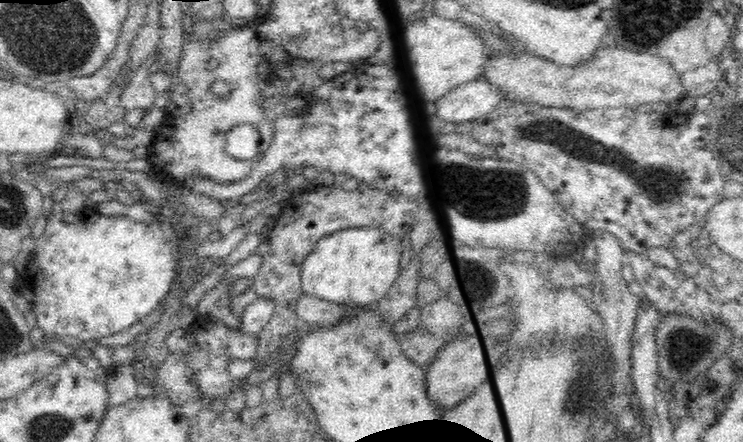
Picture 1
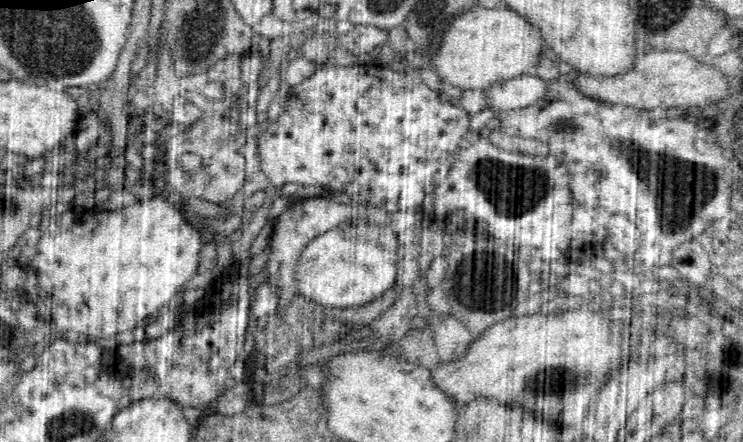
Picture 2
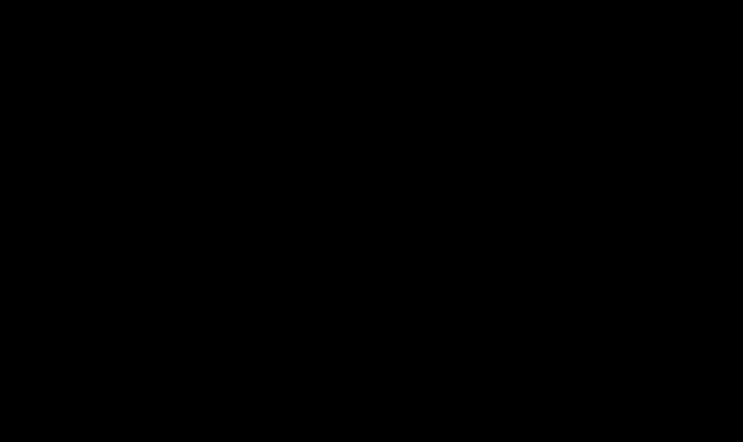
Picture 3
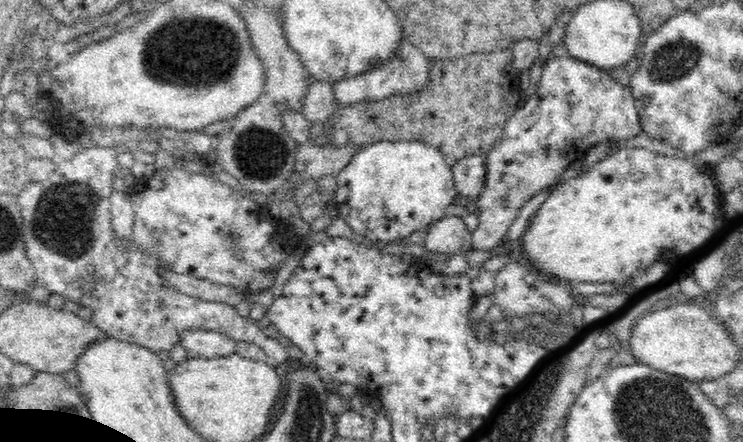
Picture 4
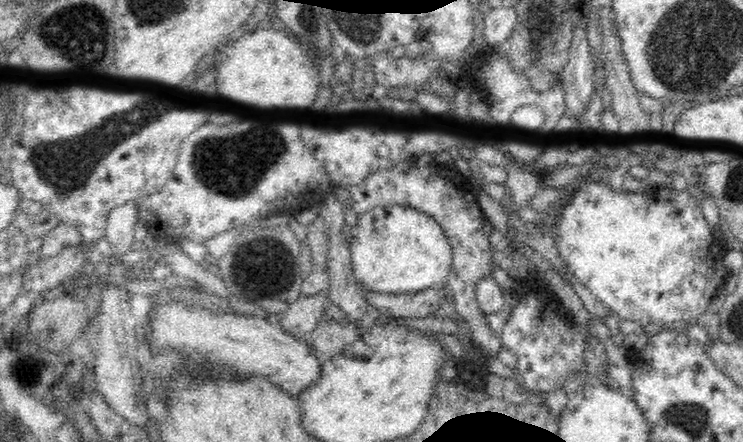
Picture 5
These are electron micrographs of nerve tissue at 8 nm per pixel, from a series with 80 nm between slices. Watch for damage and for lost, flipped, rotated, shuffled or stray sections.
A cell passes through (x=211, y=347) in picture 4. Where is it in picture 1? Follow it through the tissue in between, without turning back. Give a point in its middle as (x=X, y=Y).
(x=474, y=100)

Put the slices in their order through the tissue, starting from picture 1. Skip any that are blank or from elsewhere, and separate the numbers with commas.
1, 5, 2, 4

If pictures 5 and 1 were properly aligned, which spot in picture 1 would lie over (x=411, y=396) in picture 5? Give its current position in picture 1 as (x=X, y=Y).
(x=342, y=404)

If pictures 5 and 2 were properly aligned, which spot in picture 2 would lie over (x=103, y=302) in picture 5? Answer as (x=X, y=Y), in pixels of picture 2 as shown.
(x=641, y=319)

